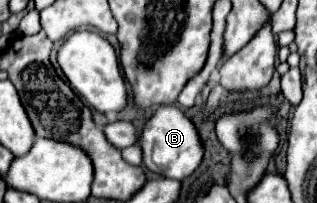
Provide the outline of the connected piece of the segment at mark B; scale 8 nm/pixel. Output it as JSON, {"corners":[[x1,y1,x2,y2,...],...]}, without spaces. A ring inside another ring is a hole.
{"corners":[[160,106,158,110,154,110,150,120,142,128,140,144,144,150,146,168,166,178,184,180,192,176,204,160,204,144,198,128,176,106]]}

